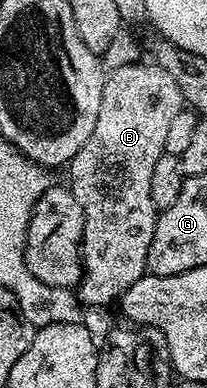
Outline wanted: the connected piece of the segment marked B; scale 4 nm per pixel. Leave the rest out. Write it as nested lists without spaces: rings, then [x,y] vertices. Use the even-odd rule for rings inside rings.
[[[141,60],[128,67],[111,71],[105,77],[102,88],[102,108],[98,108],[98,121],[90,140],[82,144],[80,151],[72,157],[70,189],[78,200],[84,217],[84,243],[80,245],[80,257],[84,274],[80,277],[78,298],[85,307],[108,306],[115,303],[148,269],[150,240],[154,240],[154,228],[158,211],[150,194],[150,178],[154,176],[154,164],[166,153],[168,133],[172,121],[185,105],[178,84],[170,80],[159,66]]]

